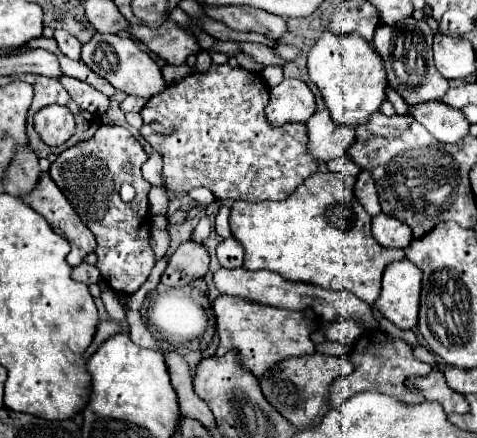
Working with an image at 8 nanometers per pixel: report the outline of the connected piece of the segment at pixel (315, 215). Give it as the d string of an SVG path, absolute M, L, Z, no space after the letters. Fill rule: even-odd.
M313 173L299 185L289 199L285 201L263 201L263 203L247 203L247 201L233 201L229 225L233 237L245 249L245 263L243 267L249 271L267 269L279 273L285 281L309 283L323 289L337 289L349 291L357 295L361 301L373 305L381 291L381 275L383 269L393 263L405 259L403 249L385 249L381 247L371 235L371 217L363 209L363 205L355 199L353 185L355 177L341 175L341 173Z

